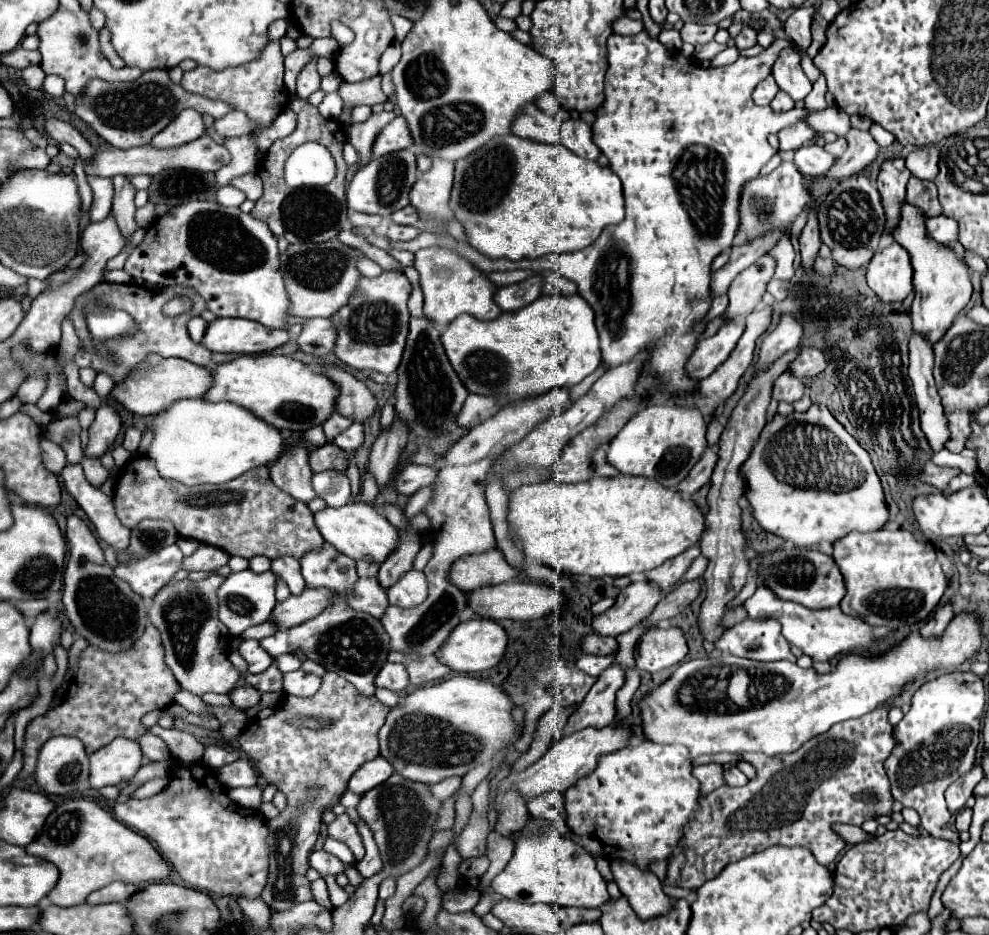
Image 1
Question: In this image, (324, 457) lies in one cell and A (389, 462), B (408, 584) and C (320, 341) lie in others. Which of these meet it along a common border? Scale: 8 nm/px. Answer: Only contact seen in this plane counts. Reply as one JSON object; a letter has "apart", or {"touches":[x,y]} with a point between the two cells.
{"A":"apart","B":"apart","C":"apart"}

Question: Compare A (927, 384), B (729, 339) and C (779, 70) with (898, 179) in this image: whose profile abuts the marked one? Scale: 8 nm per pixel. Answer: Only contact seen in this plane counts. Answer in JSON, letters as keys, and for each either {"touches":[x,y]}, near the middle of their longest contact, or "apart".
{"A":"apart","B":"apart","C":"apart"}

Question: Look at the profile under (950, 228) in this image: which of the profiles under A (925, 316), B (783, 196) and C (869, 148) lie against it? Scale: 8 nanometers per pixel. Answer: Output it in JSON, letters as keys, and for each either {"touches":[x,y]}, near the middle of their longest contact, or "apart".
{"A":{"touches":[928,237]},"B":"apart","C":"apart"}

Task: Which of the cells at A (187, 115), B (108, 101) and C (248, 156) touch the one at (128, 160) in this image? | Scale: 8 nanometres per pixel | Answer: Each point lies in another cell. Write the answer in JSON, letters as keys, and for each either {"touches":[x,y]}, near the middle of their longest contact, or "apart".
{"A":{"touches":[176,146]},"B":{"touches":[132,147]},"C":{"touches":[229,158]}}

